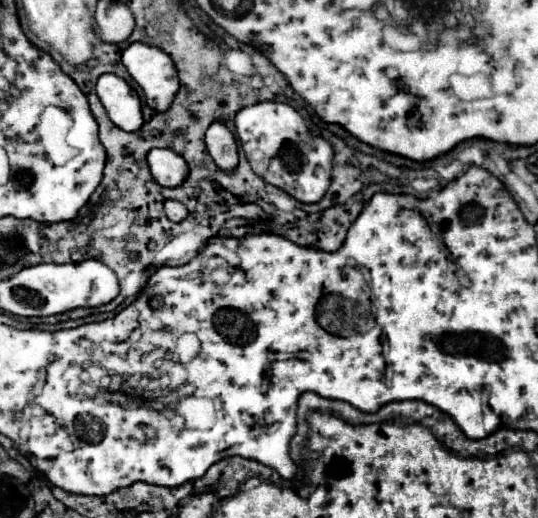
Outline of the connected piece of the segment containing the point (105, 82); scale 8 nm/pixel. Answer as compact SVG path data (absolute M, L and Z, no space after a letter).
M101 74L97 80L97 96L111 122L121 130L137 132L143 126L141 102L123 78L115 74Z

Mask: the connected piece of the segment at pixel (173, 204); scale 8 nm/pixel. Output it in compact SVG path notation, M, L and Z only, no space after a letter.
M167 200L167 202L165 202L165 214L167 214L167 218L169 218L171 222L181 222L189 212L187 212L187 208L185 208L181 202L177 202L177 200Z

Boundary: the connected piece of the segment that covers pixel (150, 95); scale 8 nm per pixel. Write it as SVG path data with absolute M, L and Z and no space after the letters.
M133 42L121 52L121 64L143 88L149 108L165 112L171 106L179 90L179 78L169 54L157 46Z

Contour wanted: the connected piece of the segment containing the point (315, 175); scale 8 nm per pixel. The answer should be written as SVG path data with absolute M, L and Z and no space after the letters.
M273 100L245 106L235 116L235 128L255 174L305 204L319 202L325 196L331 184L333 146L323 136L313 136L295 108Z

